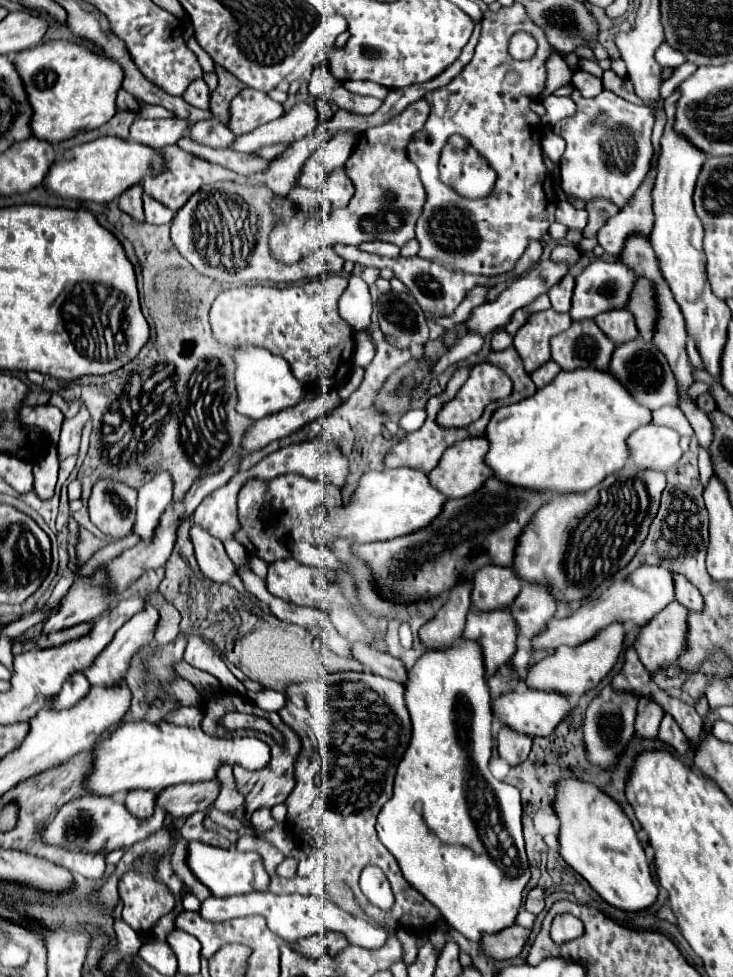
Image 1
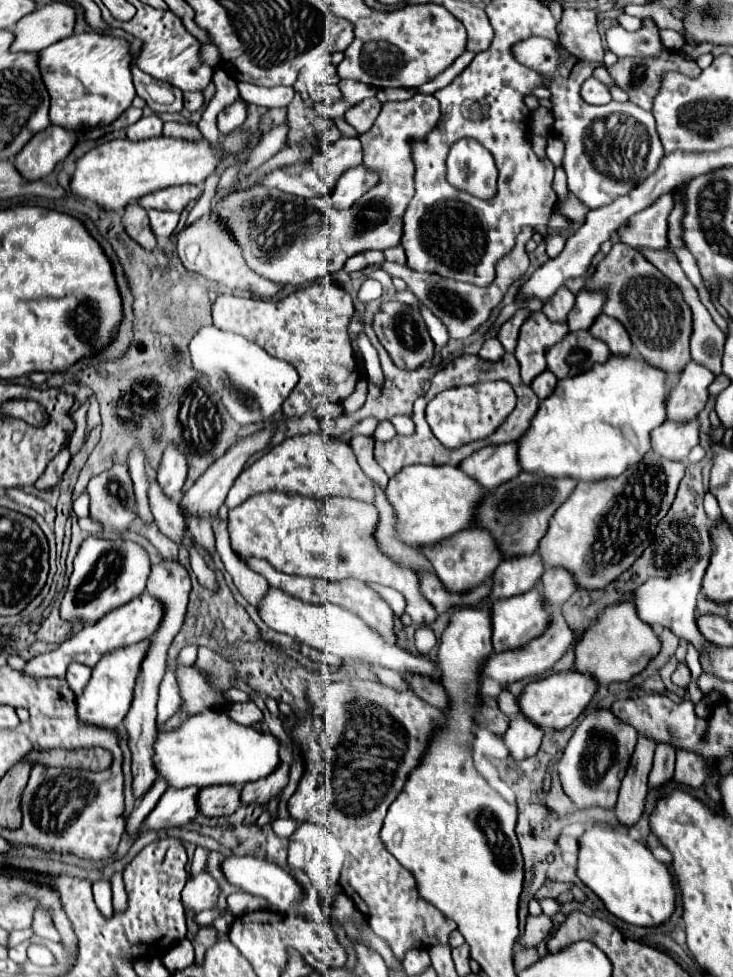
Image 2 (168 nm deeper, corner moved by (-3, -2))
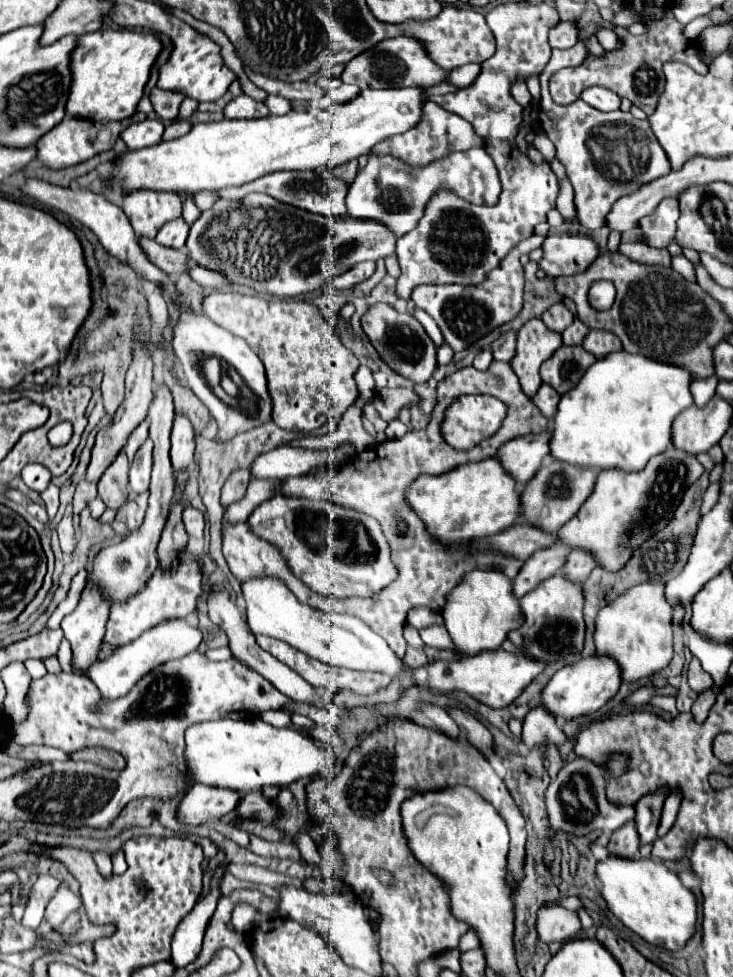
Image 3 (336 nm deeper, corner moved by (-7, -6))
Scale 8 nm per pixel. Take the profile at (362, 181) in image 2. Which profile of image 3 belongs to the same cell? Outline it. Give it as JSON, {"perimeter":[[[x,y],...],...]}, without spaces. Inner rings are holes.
{"perimeter":[[[485,149],[451,153],[431,165],[411,167],[389,155],[369,155],[369,163],[357,173],[347,193],[347,211],[355,219],[381,221],[395,237],[403,237],[417,227],[425,205],[439,191],[447,189],[473,205],[495,205],[501,193],[501,181],[493,159]]]}

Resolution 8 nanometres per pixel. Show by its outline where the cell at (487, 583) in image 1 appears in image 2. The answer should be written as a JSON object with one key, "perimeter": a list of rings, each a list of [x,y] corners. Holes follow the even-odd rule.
{"perimeter":[[[537,553],[503,559],[501,565],[493,571],[491,599],[507,599],[515,595],[523,595],[533,589],[543,575],[545,567]]]}

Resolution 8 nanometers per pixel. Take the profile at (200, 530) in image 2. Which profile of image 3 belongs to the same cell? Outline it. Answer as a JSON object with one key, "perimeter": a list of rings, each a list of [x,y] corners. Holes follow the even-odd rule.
{"perimeter":[[[187,505],[185,511],[183,511],[183,523],[185,523],[185,529],[191,537],[203,537],[203,531],[205,531],[205,517],[199,509]]]}

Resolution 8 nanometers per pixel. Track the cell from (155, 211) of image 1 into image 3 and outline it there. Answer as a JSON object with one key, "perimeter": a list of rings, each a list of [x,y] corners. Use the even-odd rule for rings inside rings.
{"perimeter":[[[175,219],[169,221],[167,225],[161,227],[161,231],[157,233],[155,241],[163,247],[171,247],[171,249],[181,249],[185,247],[185,239],[189,233],[189,225],[183,219]]]}

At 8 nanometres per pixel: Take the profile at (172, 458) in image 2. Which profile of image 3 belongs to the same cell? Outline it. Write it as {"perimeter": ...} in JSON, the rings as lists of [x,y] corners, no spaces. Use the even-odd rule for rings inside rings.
{"perimeter":[[[177,413],[171,429],[171,461],[173,469],[177,471],[187,471],[189,465],[193,465],[193,451],[195,451],[195,431],[191,427],[191,421]]]}

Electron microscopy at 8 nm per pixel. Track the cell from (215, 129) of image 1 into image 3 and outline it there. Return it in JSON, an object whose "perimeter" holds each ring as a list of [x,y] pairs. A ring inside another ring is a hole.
{"perimeter":[[[239,95],[225,107],[227,119],[257,119],[269,115],[269,109],[265,103],[257,103],[249,95]]]}

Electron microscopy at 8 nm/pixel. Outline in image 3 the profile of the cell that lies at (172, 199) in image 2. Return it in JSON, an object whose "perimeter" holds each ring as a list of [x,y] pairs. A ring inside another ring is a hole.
{"perimeter":[[[137,191],[137,193],[125,193],[121,209],[129,217],[137,237],[155,239],[161,225],[181,217],[181,197],[175,193],[153,193]]]}

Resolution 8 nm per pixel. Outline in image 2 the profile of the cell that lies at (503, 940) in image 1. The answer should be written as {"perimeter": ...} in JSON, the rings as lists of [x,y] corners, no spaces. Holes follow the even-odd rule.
{"perimeter":[[[529,915],[529,921],[527,921],[527,927],[525,927],[525,933],[517,939],[517,947],[519,949],[531,949],[531,947],[537,947],[537,943],[541,943],[547,933],[551,929],[551,919],[547,915],[539,915],[539,917],[531,917]]]}

